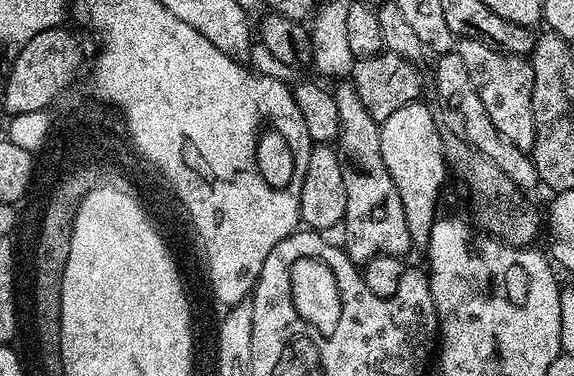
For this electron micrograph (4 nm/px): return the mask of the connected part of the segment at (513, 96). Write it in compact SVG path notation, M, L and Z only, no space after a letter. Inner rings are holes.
M458 38L456 52L460 60L464 60L468 76L472 76L472 84L476 84L476 92L484 103L484 112L488 112L488 120L496 124L496 132L500 132L500 136L504 136L504 140L508 140L516 148L533 151L536 136L536 120L532 112L534 73L529 61L505 54L471 38Z

